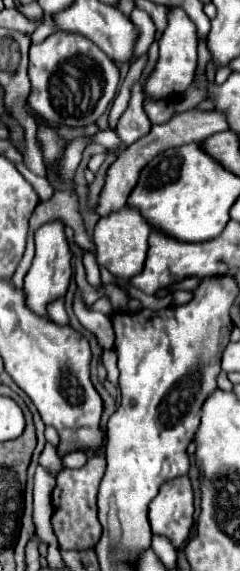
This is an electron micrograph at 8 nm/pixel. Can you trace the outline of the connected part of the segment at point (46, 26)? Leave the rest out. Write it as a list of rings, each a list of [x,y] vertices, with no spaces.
[[[46,16],[46,22],[30,36],[30,40],[32,40],[32,44],[38,44],[38,42],[42,42],[46,36],[50,36],[52,32],[54,32],[54,24],[52,24],[50,16]]]

